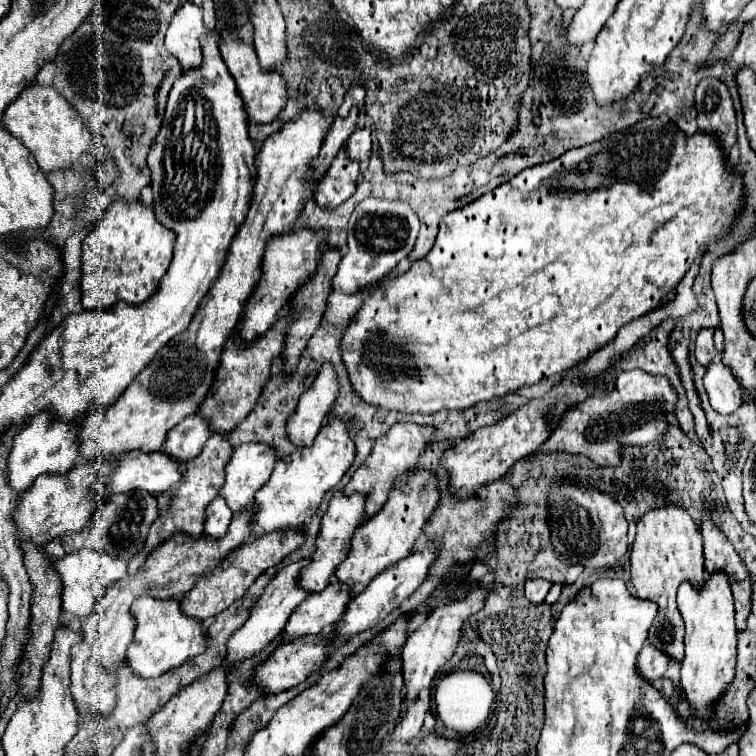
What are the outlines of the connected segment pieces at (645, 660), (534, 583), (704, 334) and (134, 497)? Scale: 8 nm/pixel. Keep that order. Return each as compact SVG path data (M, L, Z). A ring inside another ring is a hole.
M644 645L644 649L640 649L638 659L636 659L636 671L640 673L640 677L648 683L660 679L664 675L668 667L668 657L664 657L664 653L660 653L656 647L652 645Z
M540 577L526 579L526 599L532 603L542 603L548 589L550 589L550 581L546 579L540 579Z
M700 329L698 337L696 337L696 361L702 367L706 367L708 361L712 361L716 357L712 337L714 337L714 329Z
M144 491L124 493L120 497L110 497L94 511L92 523L88 521L88 525L80 533L72 533L72 535L64 537L62 547L66 553L74 553L74 551L88 547L88 549L94 549L98 553L106 553L110 557L118 557L118 559L128 561L142 549L144 539L148 535L148 529L156 517L158 517L156 499Z

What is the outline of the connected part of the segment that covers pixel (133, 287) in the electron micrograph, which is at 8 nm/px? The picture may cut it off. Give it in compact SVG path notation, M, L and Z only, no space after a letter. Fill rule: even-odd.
M114 201L114 205L102 215L100 223L82 241L82 307L86 311L108 311L118 301L138 305L156 293L156 287L168 265L172 261L176 235L164 229L152 207L144 207L140 201L124 205L124 201Z

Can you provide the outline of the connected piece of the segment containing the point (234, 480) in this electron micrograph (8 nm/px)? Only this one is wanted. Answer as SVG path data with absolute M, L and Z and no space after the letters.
M244 443L240 445L226 465L226 479L220 495L234 515L242 513L252 505L252 497L272 473L276 455L268 445Z

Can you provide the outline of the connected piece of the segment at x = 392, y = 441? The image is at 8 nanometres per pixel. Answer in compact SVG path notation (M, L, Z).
M400 421L396 425L390 427L390 431L376 439L372 453L368 455L368 459L364 461L364 465L360 465L354 473L354 477L350 479L350 483L344 487L344 495L354 495L354 493L362 493L366 497L366 507L364 513L368 517L372 517L374 513L380 511L380 507L386 503L388 499L388 491L392 489L392 483L396 477L400 477L404 471L408 471L410 467L414 467L426 447L426 443L434 437L434 427L426 427L426 425L418 425L418 423L406 423Z

